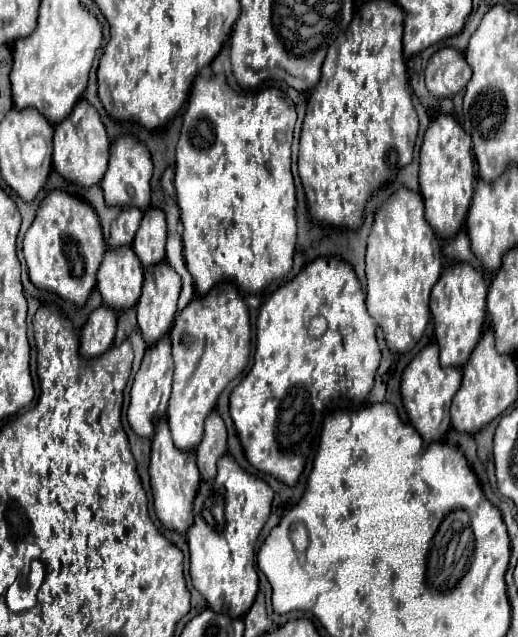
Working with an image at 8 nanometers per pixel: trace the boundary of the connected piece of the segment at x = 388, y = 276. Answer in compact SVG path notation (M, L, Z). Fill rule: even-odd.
M400 188L378 208L366 250L366 306L384 330L390 352L404 354L422 338L430 322L430 290L442 270L442 246L424 218L422 196Z

